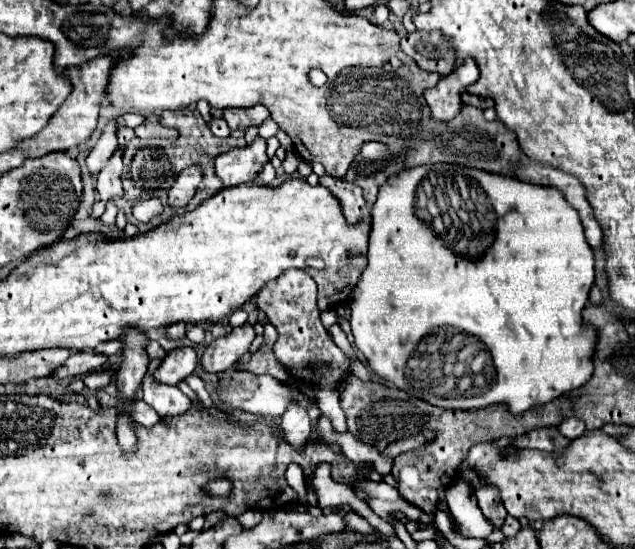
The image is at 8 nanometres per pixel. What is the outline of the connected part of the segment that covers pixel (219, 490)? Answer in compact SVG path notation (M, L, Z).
M216 479L216 481L212 481L210 485L206 485L206 493L208 493L208 495L220 495L220 497L226 497L228 491L230 491L228 479Z

